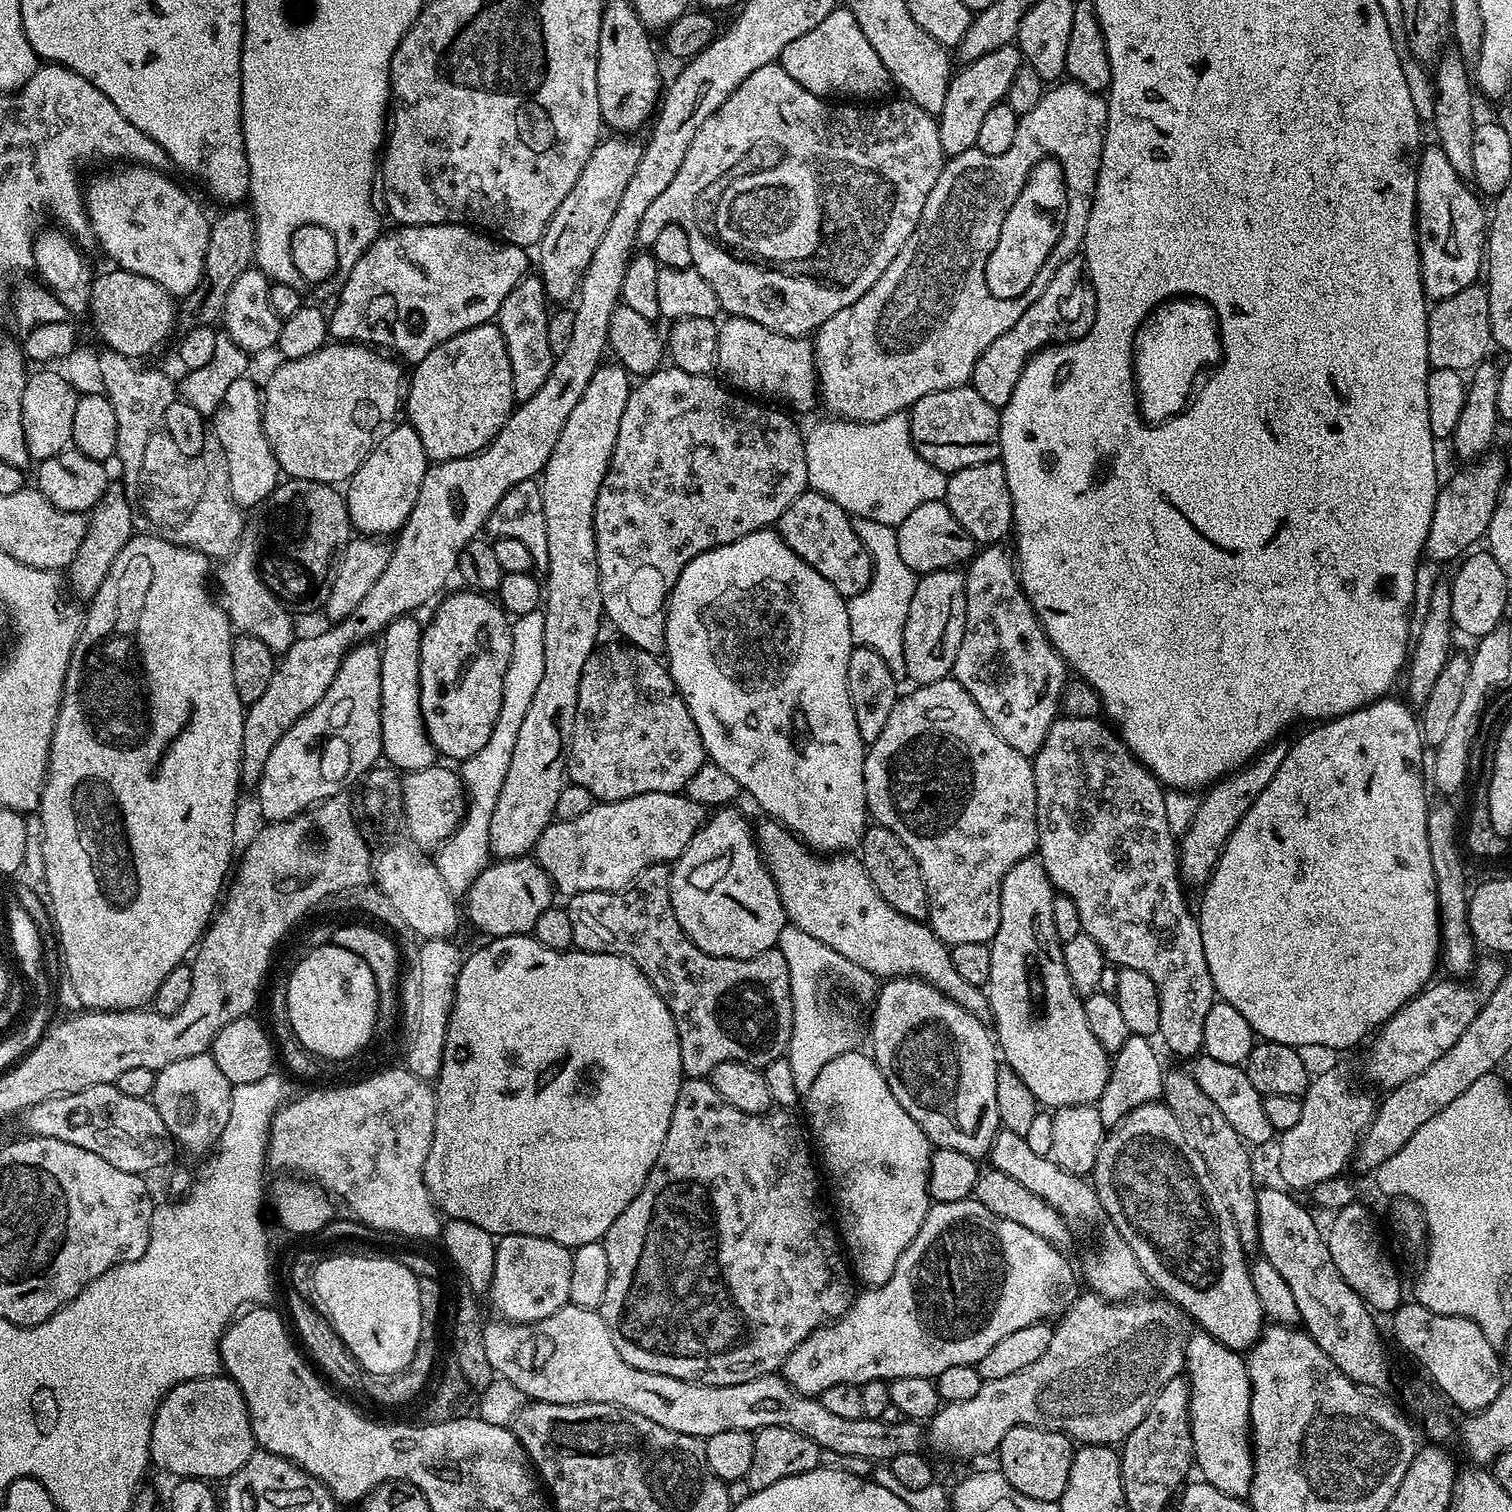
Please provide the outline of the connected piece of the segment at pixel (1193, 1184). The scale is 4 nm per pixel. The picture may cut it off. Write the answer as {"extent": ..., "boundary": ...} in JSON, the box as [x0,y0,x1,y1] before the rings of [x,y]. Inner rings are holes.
{"extent":[1090,1102,1266,1353],"boundary":[[[1163,1102],[1138,1106],[1117,1127],[1111,1129],[1105,1135],[1104,1143],[1100,1145],[1098,1150],[1096,1164],[1092,1167],[1090,1180],[1095,1187],[1096,1197],[1100,1200],[1103,1215],[1105,1217],[1108,1215],[1109,1222],[1113,1224],[1111,1227],[1124,1239],[1126,1246],[1130,1246],[1130,1250],[1134,1250],[1134,1258],[1138,1258],[1138,1266],[1142,1266],[1142,1270],[1147,1274],[1149,1285],[1153,1289],[1156,1287],[1160,1291],[1157,1293],[1161,1297],[1171,1300],[1173,1304],[1177,1304],[1186,1313],[1189,1321],[1196,1323],[1197,1320],[1200,1323],[1197,1325],[1207,1332],[1209,1336],[1213,1336],[1218,1343],[1224,1344],[1239,1353],[1251,1349],[1266,1327],[1266,1317],[1262,1310],[1262,1302],[1258,1302],[1258,1293],[1254,1291],[1249,1261],[1246,1259],[1246,1253],[1242,1246],[1239,1245],[1238,1232],[1235,1230],[1235,1224],[1231,1220],[1230,1210],[1227,1209],[1221,1194],[1219,1194],[1217,1187],[1214,1186],[1213,1179],[1210,1178],[1210,1173],[1206,1170],[1206,1165],[1202,1162],[1201,1155],[1187,1140],[1186,1134],[1182,1132],[1182,1127],[1178,1126],[1177,1119],[1174,1118]]]}

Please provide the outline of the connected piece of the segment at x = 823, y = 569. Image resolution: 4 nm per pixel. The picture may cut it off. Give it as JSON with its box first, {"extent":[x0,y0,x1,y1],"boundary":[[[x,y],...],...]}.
{"extent":[778,490,870,598],"boundary":[[[805,490],[780,515],[778,531],[786,546],[790,546],[790,550],[794,550],[802,562],[814,566],[814,570],[818,570],[818,574],[822,574],[822,578],[826,578],[826,582],[830,582],[830,586],[834,586],[840,596],[851,598],[862,594],[862,590],[870,586],[870,554],[866,546],[862,546],[858,534],[854,534],[852,517],[829,496]]]}

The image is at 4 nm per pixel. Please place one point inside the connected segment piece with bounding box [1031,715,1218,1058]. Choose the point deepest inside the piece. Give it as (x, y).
(1103, 839)

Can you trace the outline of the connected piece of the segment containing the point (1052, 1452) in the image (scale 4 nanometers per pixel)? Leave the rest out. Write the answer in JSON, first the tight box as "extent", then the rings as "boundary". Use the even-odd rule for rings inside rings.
{"extent":[998,1426,1074,1503],"boundary":[[[1014,1426],[1006,1438],[1002,1438],[998,1449],[1000,1464],[998,1471],[1026,1498],[1034,1498],[1038,1502],[1057,1503],[1062,1498],[1062,1490],[1066,1490],[1070,1478],[1070,1466],[1074,1441],[1071,1436],[1054,1430],[1042,1430],[1034,1426]]]}

